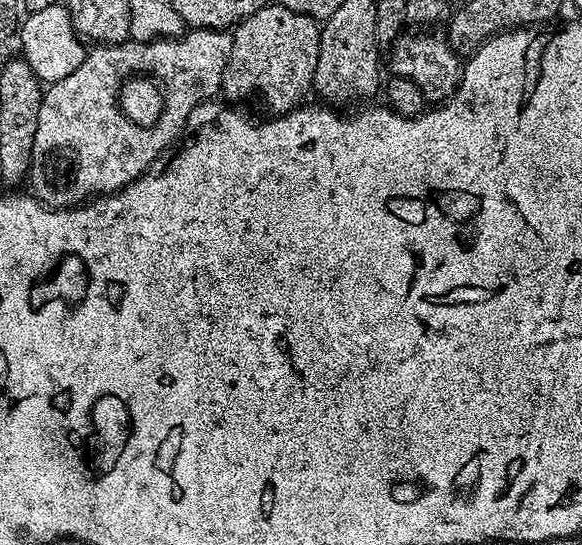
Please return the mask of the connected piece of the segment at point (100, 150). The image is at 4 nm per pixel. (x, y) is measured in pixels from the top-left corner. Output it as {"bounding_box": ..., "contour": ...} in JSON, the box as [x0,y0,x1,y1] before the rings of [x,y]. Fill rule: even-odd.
{"bounding_box":[28,28,234,210],"contour":[[[190,28],[180,38],[95,45],[74,72],[45,87],[40,120],[36,120],[36,140],[32,140],[28,175],[33,197],[44,206],[64,210],[89,203],[99,196],[117,194],[129,182],[136,181],[163,157],[162,149],[169,144],[170,138],[177,139],[180,132],[185,131],[188,116],[192,116],[195,108],[221,91],[224,68],[228,64],[233,43],[234,36],[230,30]],[[130,70],[154,70],[154,74],[170,78],[170,110],[166,110],[166,118],[158,122],[158,130],[150,130],[150,134],[146,134],[146,130],[134,130],[134,126],[130,126],[126,118],[118,118],[118,110],[114,110],[114,90],[118,90],[118,78],[122,78],[122,74],[130,74]]]}

